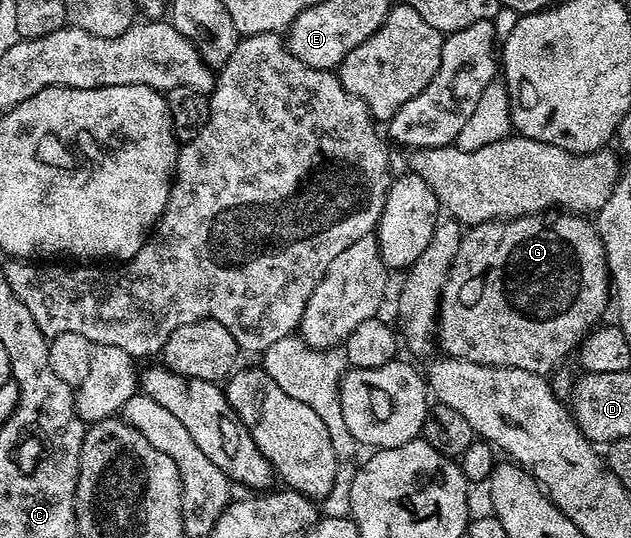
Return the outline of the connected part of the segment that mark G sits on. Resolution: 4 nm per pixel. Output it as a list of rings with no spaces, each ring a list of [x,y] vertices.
[[[548,210],[534,212],[532,216],[512,216],[510,220],[490,220],[484,224],[470,225],[464,231],[461,246],[457,246],[457,258],[453,258],[451,273],[443,287],[443,296],[439,300],[439,322],[437,325],[437,344],[448,356],[456,360],[468,360],[485,366],[505,366],[517,370],[529,370],[538,376],[550,377],[551,371],[576,351],[577,345],[588,332],[592,331],[604,319],[603,311],[609,308],[613,296],[611,277],[607,271],[607,255],[603,249],[603,240],[599,237],[599,229],[591,224],[586,215],[566,210]]]

